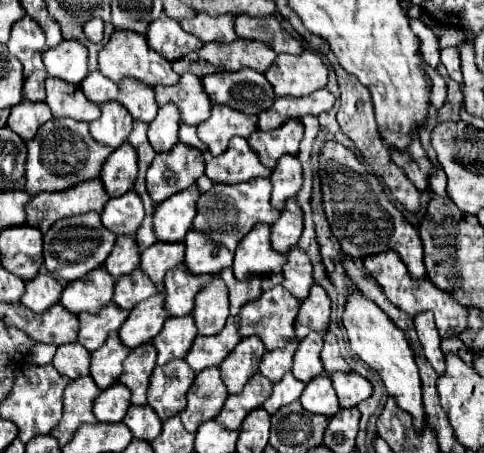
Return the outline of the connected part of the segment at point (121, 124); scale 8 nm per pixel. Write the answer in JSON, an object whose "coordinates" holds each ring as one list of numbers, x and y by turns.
{"coordinates":[[105,103,105,107,101,107,101,117,89,123,89,127,97,143,117,149,127,141,131,123,133,117,125,111,125,107,121,107,121,103]]}

